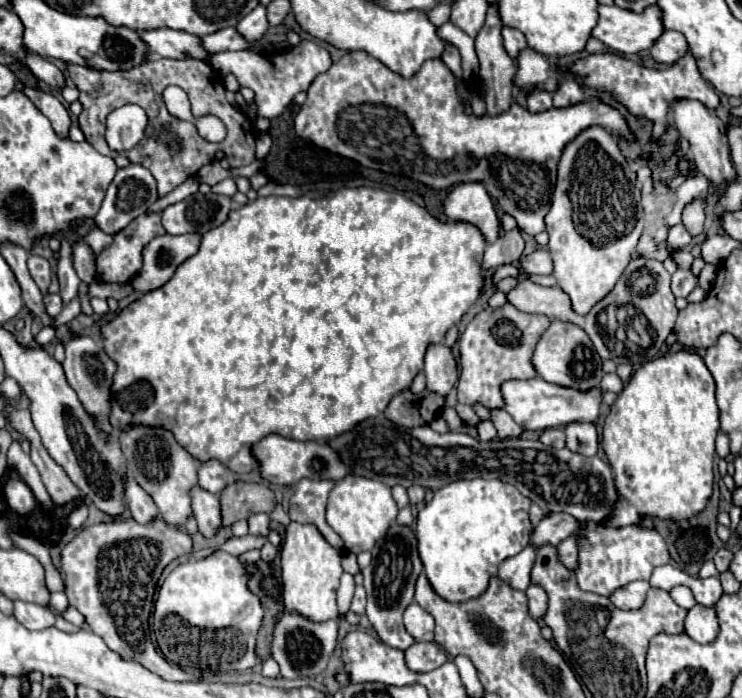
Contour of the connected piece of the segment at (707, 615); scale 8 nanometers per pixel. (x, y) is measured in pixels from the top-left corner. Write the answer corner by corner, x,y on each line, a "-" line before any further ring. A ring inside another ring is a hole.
695,605
689,609
685,617
685,633
693,641
701,645
711,643
717,637
717,629
719,629
719,621
717,621
717,613
713,607

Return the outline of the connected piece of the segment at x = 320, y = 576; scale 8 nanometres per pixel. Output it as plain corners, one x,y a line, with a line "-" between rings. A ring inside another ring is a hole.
291,523
287,527
281,545
281,581
285,611
295,611
315,623
337,619
339,613
335,603
335,591
341,575
341,555
321,537
321,533
317,533
317,529
313,529
313,525

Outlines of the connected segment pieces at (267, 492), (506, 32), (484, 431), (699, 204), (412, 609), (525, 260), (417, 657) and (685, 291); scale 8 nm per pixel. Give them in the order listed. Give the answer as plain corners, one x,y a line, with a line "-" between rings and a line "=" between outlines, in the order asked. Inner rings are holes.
237,481
221,493
223,525
229,527
235,521
247,519
255,513
271,513
275,509
275,495
269,487
259,483
=
503,27
503,45
505,45
505,51
509,53
509,57
517,57
517,53
521,49
527,47
527,41
525,41
525,35
519,31
519,29
513,29
513,27
=
481,421
479,427
477,427
477,433
479,433
481,441
491,441
491,439
497,437
497,429
493,427
491,421
=
693,201
683,209
683,225
691,235
699,235
703,231
705,213
703,213
703,201
=
411,603
411,605
405,609
403,623
405,623
407,633
409,633
415,641
433,641
435,621
433,621
433,617
429,617
429,613
425,613
425,609
421,609
417,603
=
537,249
531,255
523,255
519,259
519,267
521,271
525,271
527,275
551,275
553,271
553,261
549,257
549,251
=
413,643
405,649
405,663
411,671
427,673
441,667
447,661
445,651
437,643
=
677,269
673,273
673,279
671,279
671,291
675,297
687,297
697,285
697,277
693,277
689,271
681,271

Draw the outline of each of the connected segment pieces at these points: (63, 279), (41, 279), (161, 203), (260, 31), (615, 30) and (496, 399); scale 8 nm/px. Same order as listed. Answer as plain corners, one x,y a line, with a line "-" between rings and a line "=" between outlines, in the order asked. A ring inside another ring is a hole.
61,237
61,251
59,251
59,265
57,265
57,277
59,277
59,285
61,285
61,299
65,303
69,303
75,295
77,295
77,287
79,287
79,277
71,265
71,243
=
29,255
27,267
29,267
29,273
31,273
33,281
41,289
41,293
47,293
49,283
51,283
51,265
49,265
49,261
45,257
39,257
39,255
=
190,177
184,183
179,185
173,191
169,192
167,195
159,198
153,205
151,205
147,212
158,212
161,213
167,206
182,201
183,199
189,197
198,192
199,181
195,177
=
259,5
257,9
253,9
247,17
243,17
237,25
237,31
247,39
247,41
257,41
261,39
269,29
267,23
267,15
265,15
265,7
=
599,5
599,23
593,29
593,37
601,39
609,49
615,49
623,55
633,55
633,53
651,49
651,45
661,37
661,33
665,31
661,17
663,17
663,13
661,13
659,5
651,5
641,13
621,9
617,5
=
509,303
497,309
487,307
485,311
477,313
459,339
461,373
457,383
458,402
467,405
481,403
487,409
503,407
499,389
503,381
531,379
537,375
531,365
531,355
541,333
549,327
549,323
549,317
523,313

